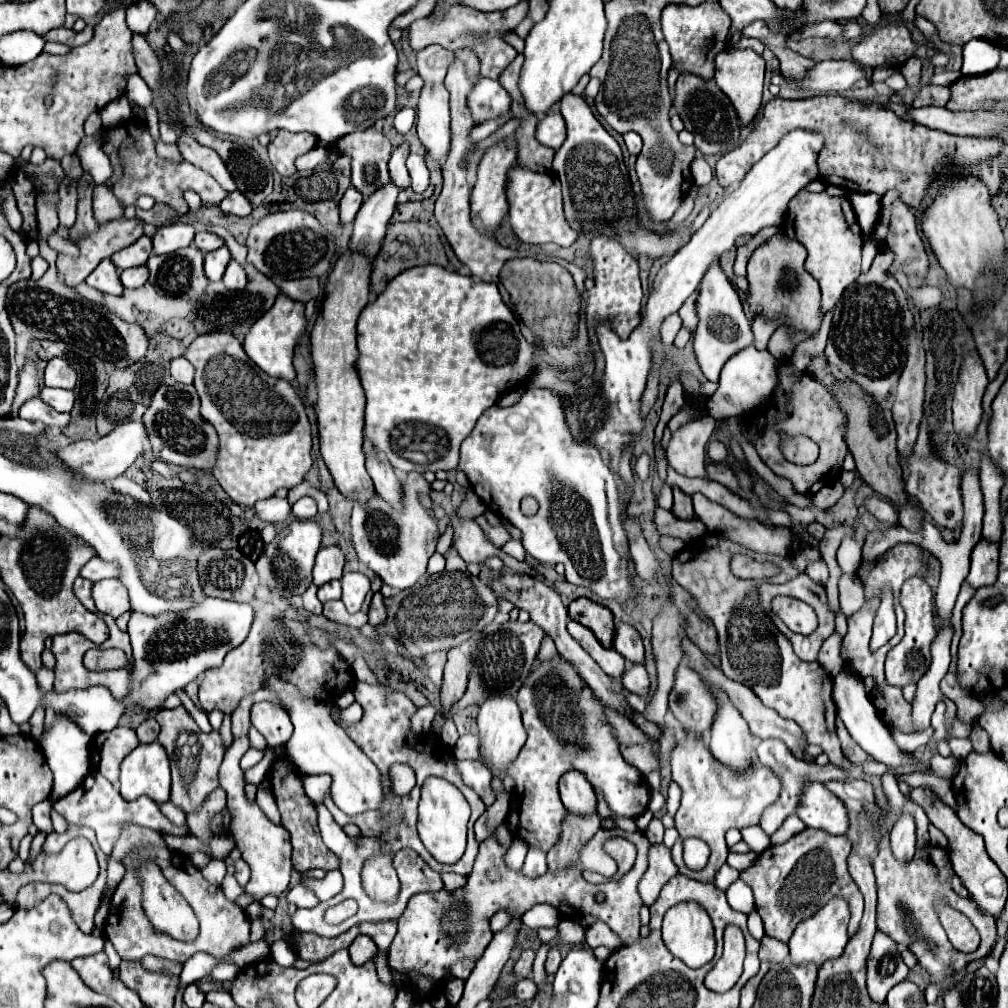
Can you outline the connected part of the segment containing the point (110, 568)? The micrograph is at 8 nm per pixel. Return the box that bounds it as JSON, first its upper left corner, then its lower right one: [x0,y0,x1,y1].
[81,558,117,582]

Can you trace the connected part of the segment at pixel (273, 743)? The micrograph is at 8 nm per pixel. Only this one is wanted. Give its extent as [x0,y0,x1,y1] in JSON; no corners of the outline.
[251,702,293,748]

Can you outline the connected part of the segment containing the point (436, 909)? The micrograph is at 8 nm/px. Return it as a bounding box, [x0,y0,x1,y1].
[387,828,651,984]

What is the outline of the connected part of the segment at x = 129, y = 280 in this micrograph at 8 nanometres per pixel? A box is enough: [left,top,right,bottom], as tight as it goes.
[121,266,149,288]

